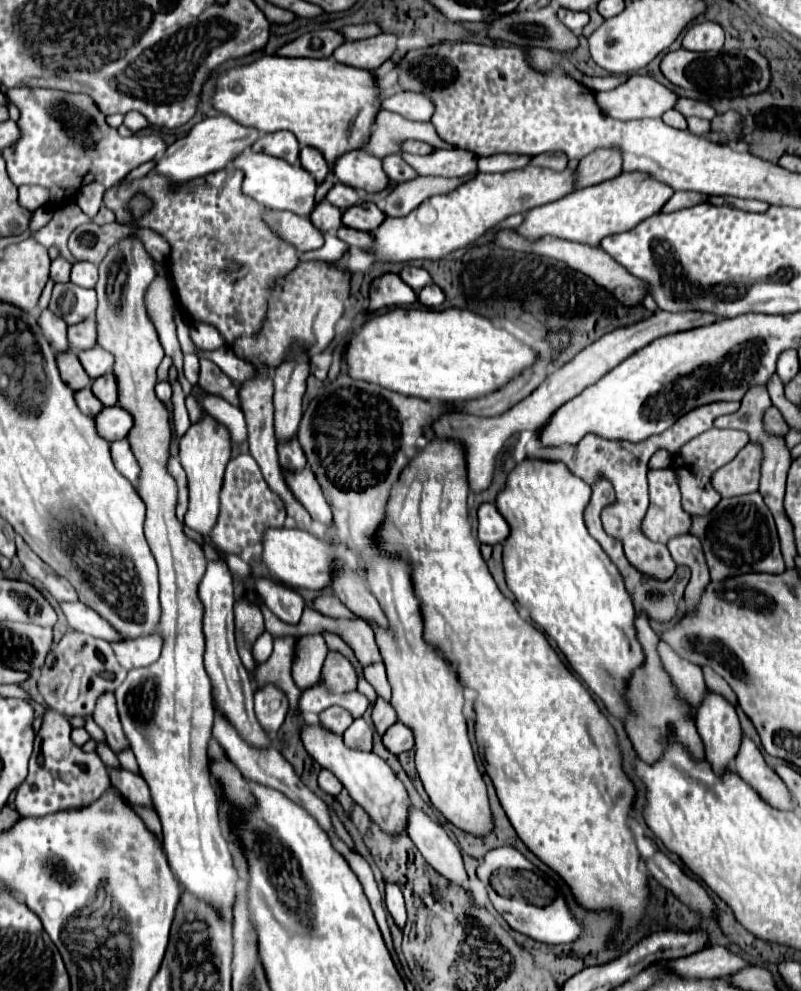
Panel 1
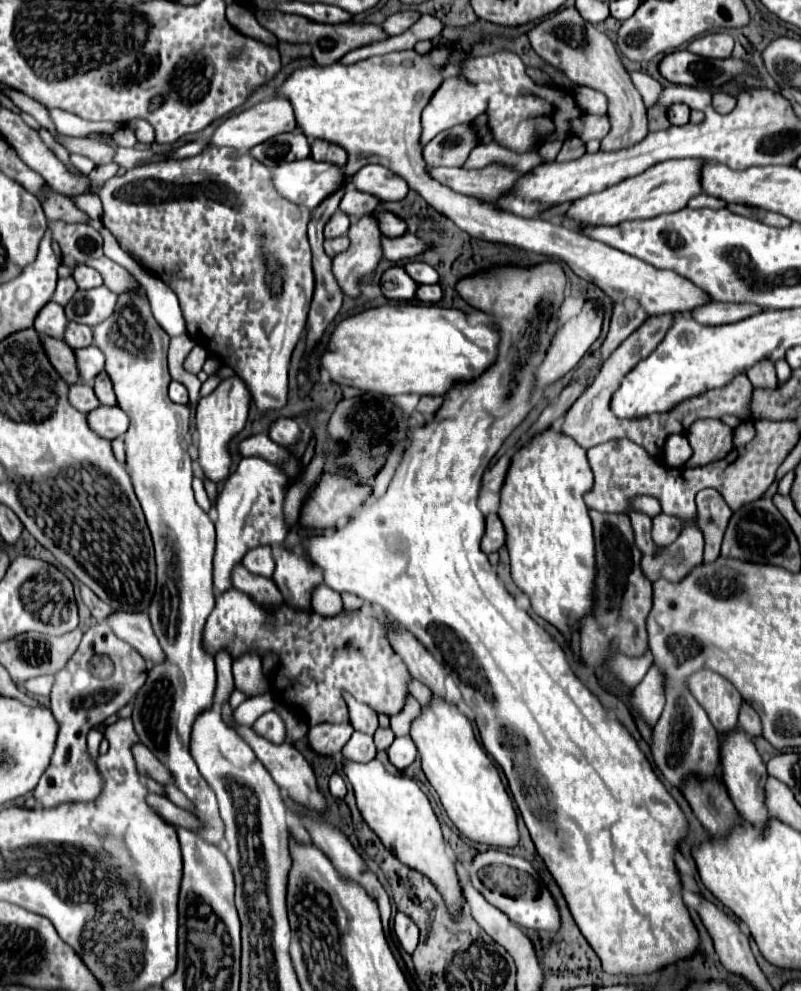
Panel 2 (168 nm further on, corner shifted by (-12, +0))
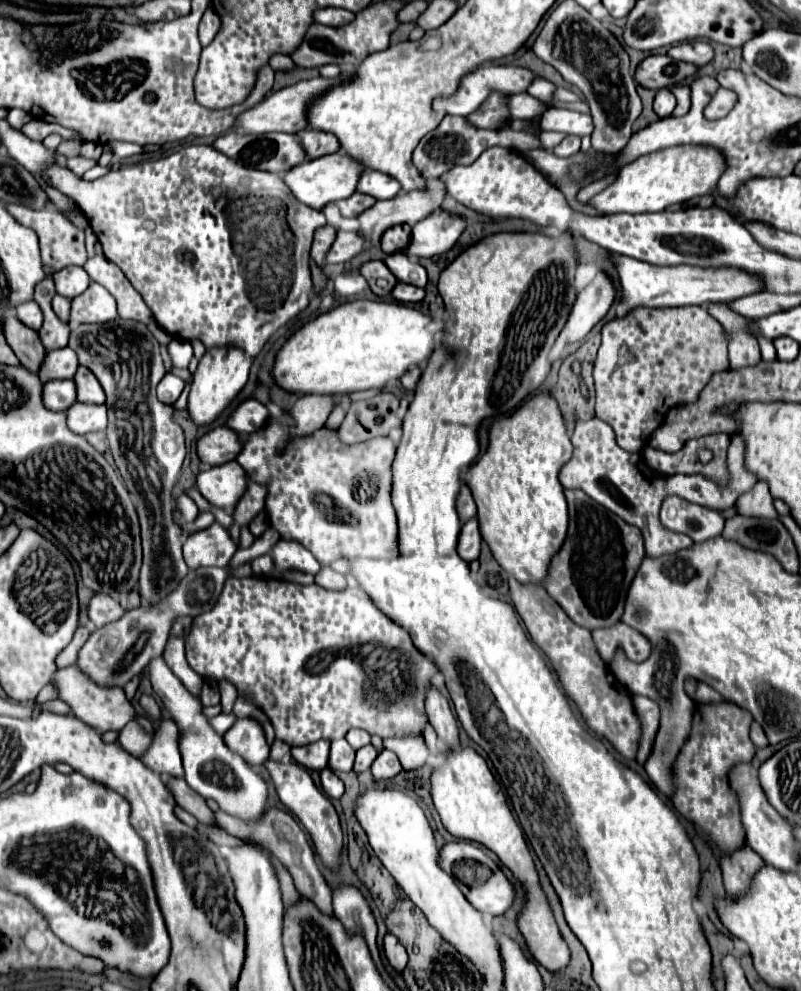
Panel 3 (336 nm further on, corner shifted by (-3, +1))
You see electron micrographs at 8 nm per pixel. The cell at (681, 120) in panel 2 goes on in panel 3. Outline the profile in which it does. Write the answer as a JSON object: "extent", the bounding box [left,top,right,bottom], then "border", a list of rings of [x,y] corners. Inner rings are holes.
{"extent":[654,89,676,119],"border":[[[660,89],[656,93],[656,99],[654,99],[654,111],[658,113],[658,117],[660,119],[668,117],[674,107],[676,107],[676,97],[672,95],[672,91],[670,89]]]}

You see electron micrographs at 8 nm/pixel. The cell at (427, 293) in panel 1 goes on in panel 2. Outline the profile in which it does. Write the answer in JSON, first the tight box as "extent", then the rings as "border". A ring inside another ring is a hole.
{"extent":[417,284,443,304],"border":[[[431,284],[431,286],[419,286],[417,290],[417,300],[425,302],[425,304],[435,304],[443,298],[443,290],[439,284]]]}

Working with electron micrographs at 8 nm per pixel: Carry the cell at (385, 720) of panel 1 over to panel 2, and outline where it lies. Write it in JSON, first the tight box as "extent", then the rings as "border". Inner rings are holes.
{"extent":[375,726,395,750],"border":[[[379,726],[377,732],[375,732],[375,744],[377,744],[377,750],[387,750],[391,746],[391,742],[395,740],[395,734],[391,728],[383,728]]]}

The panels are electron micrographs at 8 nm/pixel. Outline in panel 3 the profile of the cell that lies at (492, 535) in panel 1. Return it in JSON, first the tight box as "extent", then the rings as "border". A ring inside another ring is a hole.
{"extent":[456,519,482,563],"border":[[[470,519],[468,523],[462,525],[462,531],[460,531],[460,537],[458,537],[458,545],[456,545],[458,555],[464,561],[468,561],[468,563],[478,559],[480,541],[482,541],[482,537],[480,537],[480,531],[478,531],[478,521]]]}

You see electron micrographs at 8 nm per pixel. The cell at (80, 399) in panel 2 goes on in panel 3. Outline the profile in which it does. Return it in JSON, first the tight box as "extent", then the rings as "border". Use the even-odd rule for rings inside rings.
{"extent":[42,381,76,411],"border":[[[48,381],[42,389],[42,403],[50,411],[66,411],[76,403],[74,381]]]}

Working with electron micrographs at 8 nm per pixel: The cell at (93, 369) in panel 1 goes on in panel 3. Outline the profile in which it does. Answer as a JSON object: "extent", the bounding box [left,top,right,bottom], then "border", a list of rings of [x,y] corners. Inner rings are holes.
{"extent":[38,347,78,381],"border":[[[70,347],[54,349],[44,355],[44,361],[40,365],[38,377],[40,381],[52,381],[52,379],[72,379],[78,367],[76,355],[72,355]]]}

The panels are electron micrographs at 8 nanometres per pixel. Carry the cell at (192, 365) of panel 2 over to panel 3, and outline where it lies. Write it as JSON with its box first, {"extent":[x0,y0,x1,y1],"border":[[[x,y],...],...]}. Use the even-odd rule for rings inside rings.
{"extent":[166,339,192,367],"border":[[[172,339],[166,349],[168,349],[168,355],[172,359],[172,365],[188,367],[190,357],[192,357],[192,345],[186,339]]]}

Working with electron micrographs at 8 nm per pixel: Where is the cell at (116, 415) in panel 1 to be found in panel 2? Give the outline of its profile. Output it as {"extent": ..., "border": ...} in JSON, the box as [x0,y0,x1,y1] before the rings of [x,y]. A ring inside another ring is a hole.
{"extent":[87,406,129,440],"border":[[[101,406],[87,414],[89,426],[107,440],[115,440],[129,430],[129,416],[119,406]]]}

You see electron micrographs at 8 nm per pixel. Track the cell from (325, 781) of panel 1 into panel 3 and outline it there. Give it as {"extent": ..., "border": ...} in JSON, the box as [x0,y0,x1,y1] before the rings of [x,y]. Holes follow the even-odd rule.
{"extent":[320,769,344,799],"border":[[[322,769],[320,771],[320,779],[322,779],[322,789],[330,799],[340,799],[344,793],[344,783],[334,775],[332,769]]]}

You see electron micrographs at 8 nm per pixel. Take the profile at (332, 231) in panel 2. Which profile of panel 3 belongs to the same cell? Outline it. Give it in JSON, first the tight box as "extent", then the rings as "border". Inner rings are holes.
{"extent":[310,225,336,267],"border":[[[330,225],[316,229],[310,257],[312,257],[312,261],[314,261],[318,267],[324,267],[326,253],[330,251],[330,247],[332,247],[332,243],[334,243],[334,237],[336,237],[336,229],[330,227]]]}

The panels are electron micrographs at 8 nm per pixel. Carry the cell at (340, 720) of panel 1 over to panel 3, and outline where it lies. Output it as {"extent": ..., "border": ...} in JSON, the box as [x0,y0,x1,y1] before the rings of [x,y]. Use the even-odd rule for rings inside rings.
{"extent":[292,741,328,771],"border":[[[316,741],[312,745],[302,745],[302,747],[292,747],[292,757],[296,763],[300,763],[306,769],[312,771],[322,771],[328,765],[328,741]]]}

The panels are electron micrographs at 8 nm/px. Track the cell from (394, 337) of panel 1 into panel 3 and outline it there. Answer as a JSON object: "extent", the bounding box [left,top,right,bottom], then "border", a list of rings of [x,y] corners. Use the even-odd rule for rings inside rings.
{"extent":[272,299,436,395],"border":[[[356,299],[334,307],[328,313],[318,315],[316,319],[304,323],[276,353],[272,377],[278,387],[290,393],[320,393],[320,395],[342,395],[354,393],[372,387],[384,387],[384,383],[392,379],[400,379],[410,367],[420,365],[426,367],[428,357],[436,347],[434,335],[426,329],[432,319],[418,309],[412,309],[402,303],[384,303],[384,301],[368,301]]]}

